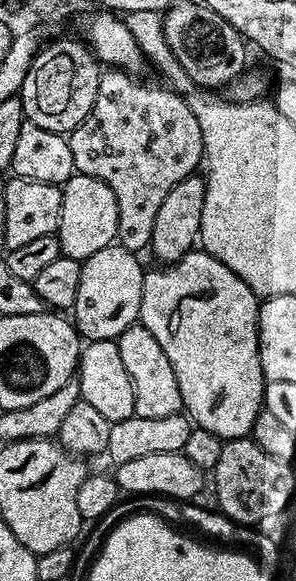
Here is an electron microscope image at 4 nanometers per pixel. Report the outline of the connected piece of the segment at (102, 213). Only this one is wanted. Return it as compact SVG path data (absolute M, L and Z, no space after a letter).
M76 174L68 178L62 190L61 222L57 233L62 255L82 262L97 254L97 250L105 250L116 243L119 234L117 198L113 198L113 190L109 190L105 182Z

